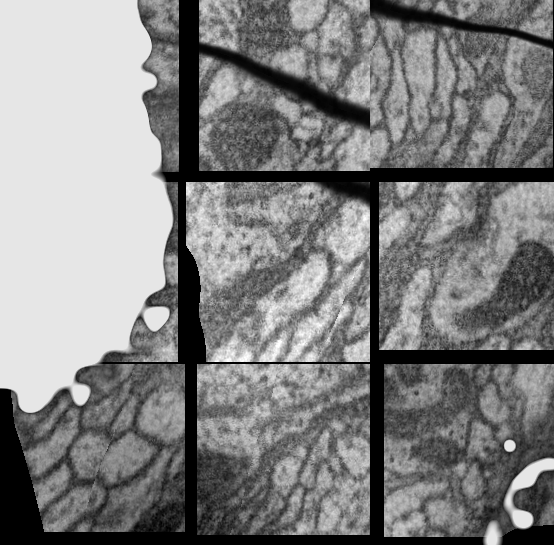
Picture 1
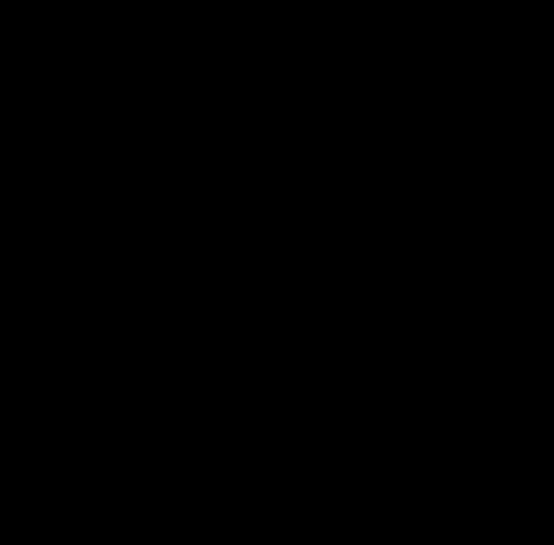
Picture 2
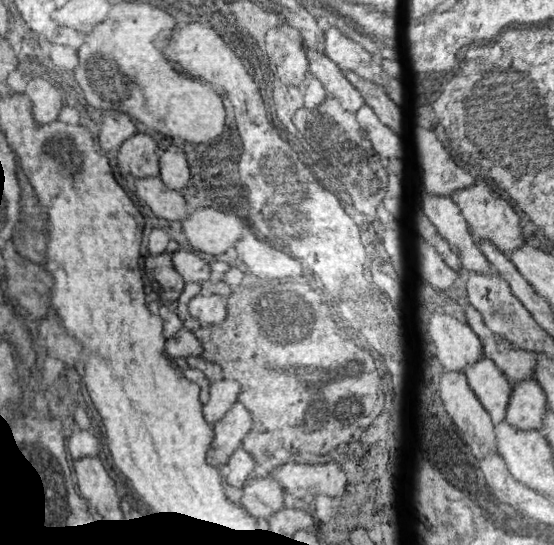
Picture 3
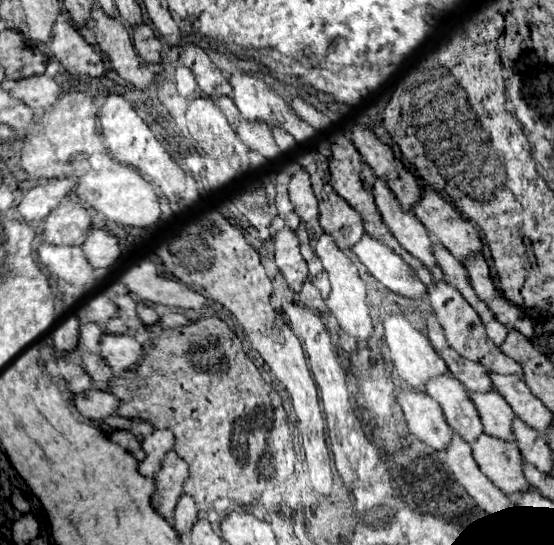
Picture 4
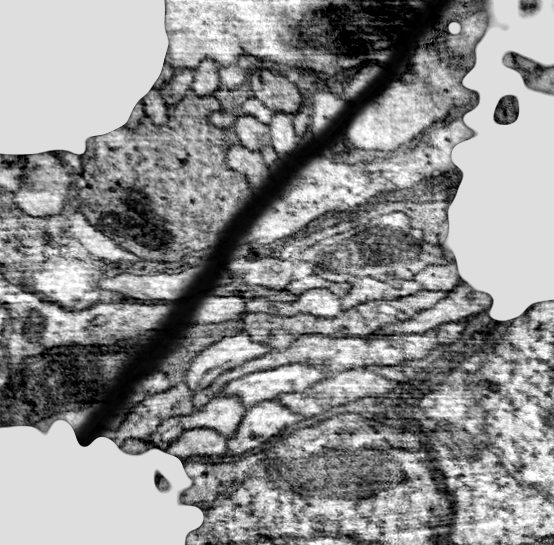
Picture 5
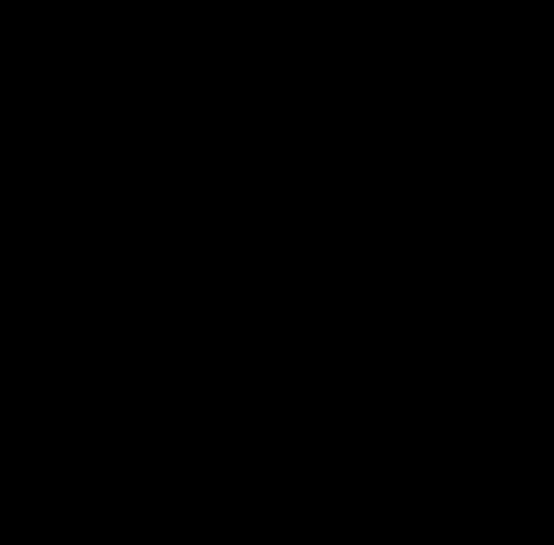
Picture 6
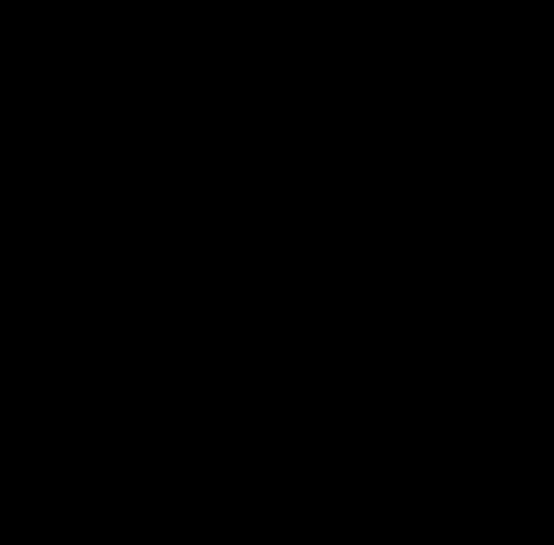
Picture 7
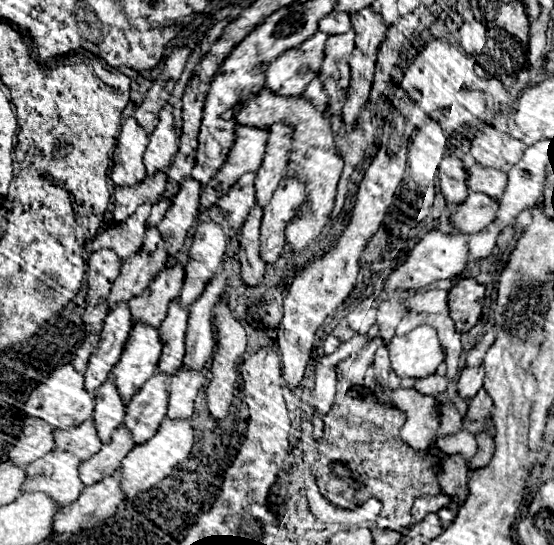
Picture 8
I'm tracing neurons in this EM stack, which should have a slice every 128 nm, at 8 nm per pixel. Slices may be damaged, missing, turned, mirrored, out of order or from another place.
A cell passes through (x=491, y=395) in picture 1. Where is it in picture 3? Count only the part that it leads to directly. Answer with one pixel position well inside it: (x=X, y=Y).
(x=224, y=394)

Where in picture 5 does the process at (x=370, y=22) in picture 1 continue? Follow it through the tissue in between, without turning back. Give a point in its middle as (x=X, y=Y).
(x=334, y=388)

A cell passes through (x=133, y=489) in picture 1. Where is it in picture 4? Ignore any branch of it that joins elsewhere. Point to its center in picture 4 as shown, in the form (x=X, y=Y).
(x=424, y=416)

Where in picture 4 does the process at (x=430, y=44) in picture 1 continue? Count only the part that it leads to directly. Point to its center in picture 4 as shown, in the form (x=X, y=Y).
(x=348, y=303)

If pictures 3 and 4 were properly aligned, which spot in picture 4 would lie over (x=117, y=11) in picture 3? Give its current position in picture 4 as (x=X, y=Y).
(x=57, y=92)

